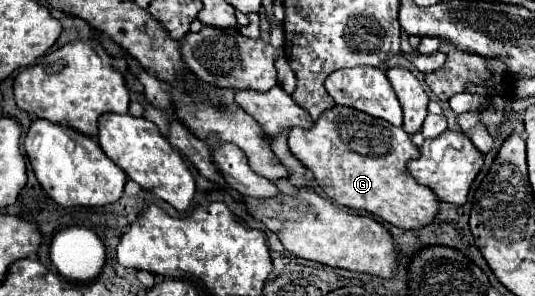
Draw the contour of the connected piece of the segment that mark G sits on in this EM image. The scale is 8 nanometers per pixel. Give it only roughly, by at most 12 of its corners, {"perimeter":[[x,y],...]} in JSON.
{"perimeter":[[325,111],[289,149],[343,207],[421,229],[439,213],[403,129]]}

